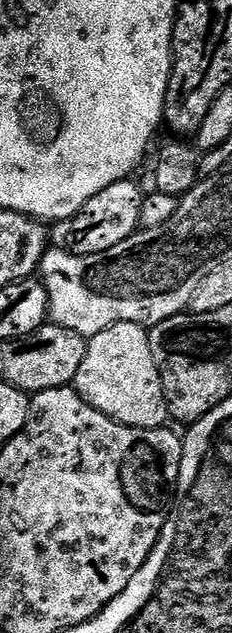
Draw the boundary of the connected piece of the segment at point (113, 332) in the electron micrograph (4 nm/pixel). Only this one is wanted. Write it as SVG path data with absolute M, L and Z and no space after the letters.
M117 323L87 341L85 359L73 387L97 411L135 429L162 429L168 424L163 380L151 350L151 334L137 323Z

